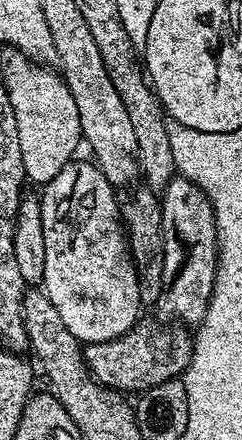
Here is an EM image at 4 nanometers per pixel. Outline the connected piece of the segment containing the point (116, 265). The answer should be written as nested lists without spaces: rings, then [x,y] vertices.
[[[72,160],[53,176],[41,192],[41,224],[45,232],[45,276],[42,291],[53,308],[65,320],[65,328],[73,332],[80,344],[111,342],[126,334],[140,321],[139,272],[131,258],[129,235],[121,217],[120,199],[115,199],[116,187],[105,180],[105,176],[94,161]]]

